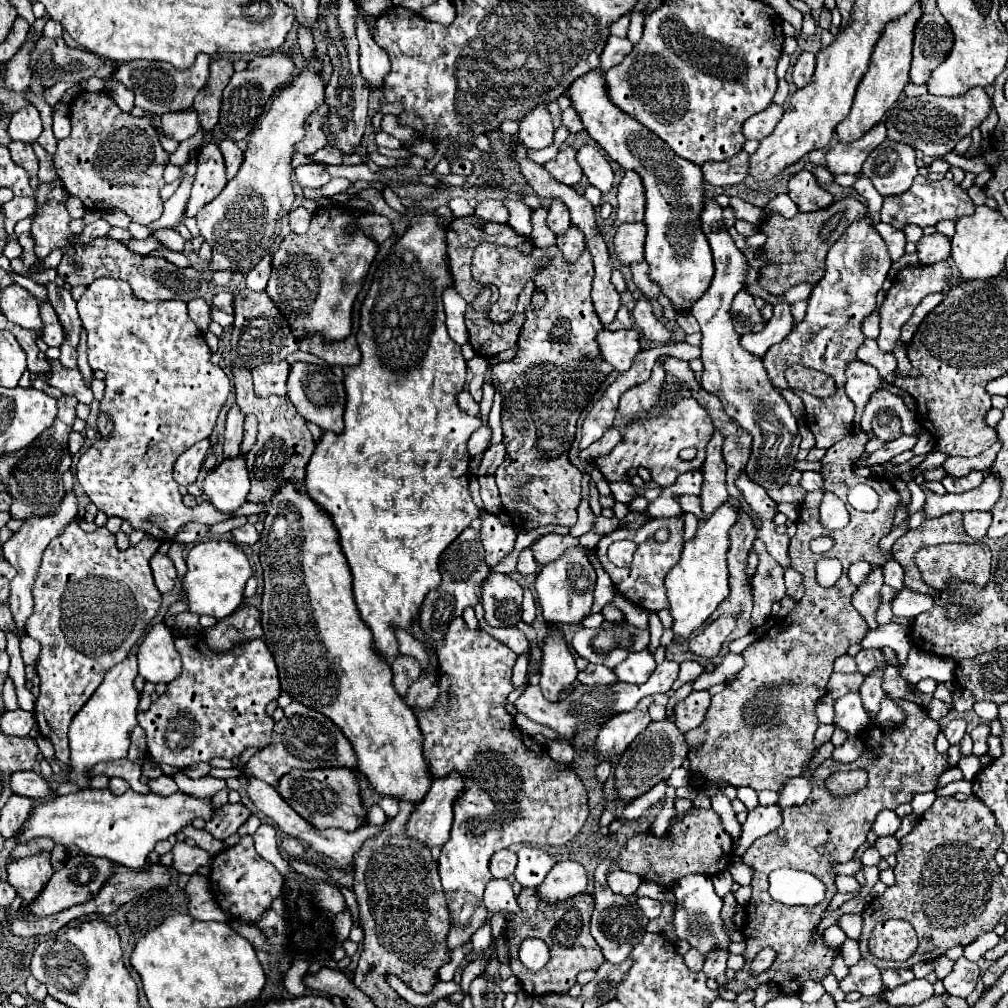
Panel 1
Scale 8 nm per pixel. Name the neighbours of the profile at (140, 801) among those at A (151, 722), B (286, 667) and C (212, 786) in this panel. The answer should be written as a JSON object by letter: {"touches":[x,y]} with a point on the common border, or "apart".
{"A":"apart","B":"apart","C":{"touches":[193,795]}}

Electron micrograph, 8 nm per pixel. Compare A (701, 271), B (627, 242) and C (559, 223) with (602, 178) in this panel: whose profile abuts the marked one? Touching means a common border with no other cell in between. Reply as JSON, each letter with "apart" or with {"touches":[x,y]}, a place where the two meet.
{"A":{"touches":[604,152]},"B":"apart","C":"apart"}

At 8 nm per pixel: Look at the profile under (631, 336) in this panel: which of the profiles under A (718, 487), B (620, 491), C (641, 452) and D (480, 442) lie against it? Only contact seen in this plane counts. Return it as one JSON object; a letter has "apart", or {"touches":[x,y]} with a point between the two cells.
{"A":"apart","B":"apart","C":"apart","D":"apart"}

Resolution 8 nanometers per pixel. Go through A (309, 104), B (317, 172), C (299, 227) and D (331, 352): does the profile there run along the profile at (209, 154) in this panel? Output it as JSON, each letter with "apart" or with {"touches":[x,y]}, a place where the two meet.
{"A":{"touches":[211,199]},"B":"apart","C":"apart","D":"apart"}

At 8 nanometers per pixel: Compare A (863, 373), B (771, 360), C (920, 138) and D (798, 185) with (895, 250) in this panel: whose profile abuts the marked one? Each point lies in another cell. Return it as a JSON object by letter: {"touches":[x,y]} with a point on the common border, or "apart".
{"A":"apart","B":{"touches":[884,243]},"C":"apart","D":"apart"}

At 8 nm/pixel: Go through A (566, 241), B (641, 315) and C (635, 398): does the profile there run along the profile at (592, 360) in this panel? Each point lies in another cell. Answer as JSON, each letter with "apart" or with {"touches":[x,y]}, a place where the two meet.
{"A":{"touches":[567,261]},"B":"apart","C":"apart"}

